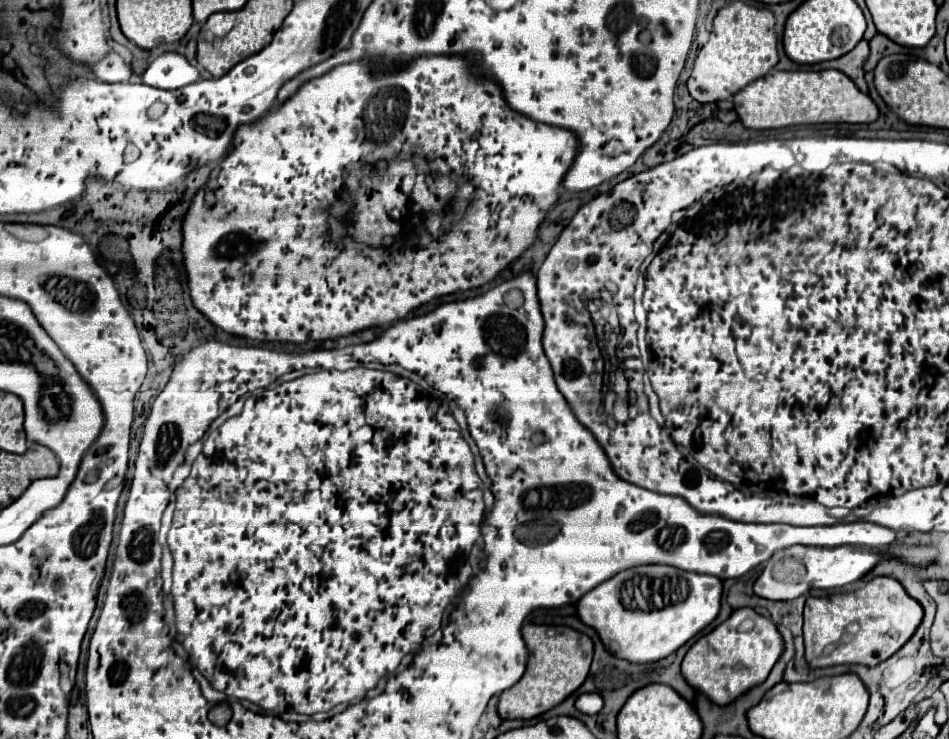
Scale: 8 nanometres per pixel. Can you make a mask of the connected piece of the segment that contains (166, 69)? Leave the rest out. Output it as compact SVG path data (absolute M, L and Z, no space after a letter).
M177 52L161 54L151 62L151 66L141 76L141 82L153 86L153 88L165 88L165 90L177 90L187 84L193 84L201 80L203 74L187 62L185 56Z

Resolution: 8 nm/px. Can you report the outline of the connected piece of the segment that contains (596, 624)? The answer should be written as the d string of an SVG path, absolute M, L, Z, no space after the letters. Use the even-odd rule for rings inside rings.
M647 564L623 570L593 588L579 600L577 612L583 624L597 630L601 642L615 658L647 664L673 654L709 626L719 612L721 590L723 584L715 576Z

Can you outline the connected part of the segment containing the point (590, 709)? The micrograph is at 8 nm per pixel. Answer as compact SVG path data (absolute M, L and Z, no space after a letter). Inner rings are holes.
M581 694L575 706L583 714L597 714L603 708L603 698L599 694Z

